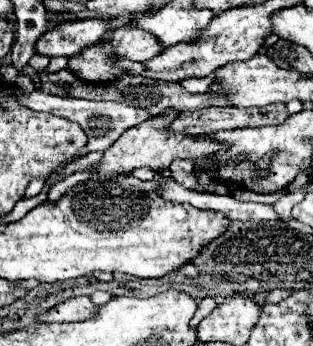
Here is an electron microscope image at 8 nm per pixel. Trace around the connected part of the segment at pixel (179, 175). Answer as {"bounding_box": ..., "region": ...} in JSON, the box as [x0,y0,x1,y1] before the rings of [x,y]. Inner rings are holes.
{"bounding_box":[170,161,200,191],"region":[[[174,161],[170,165],[170,171],[172,171],[172,177],[176,183],[180,183],[182,187],[186,189],[192,189],[196,191],[200,187],[196,175],[194,175],[194,163],[192,161]]]}

